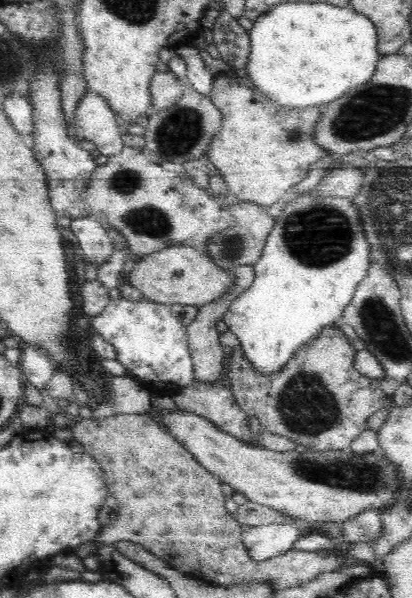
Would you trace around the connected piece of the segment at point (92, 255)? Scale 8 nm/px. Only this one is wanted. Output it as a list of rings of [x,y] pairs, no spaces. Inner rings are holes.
[[[97,215],[74,218],[70,222],[70,229],[79,241],[82,255],[94,267],[99,268],[114,253],[111,238],[101,226],[101,219]]]

